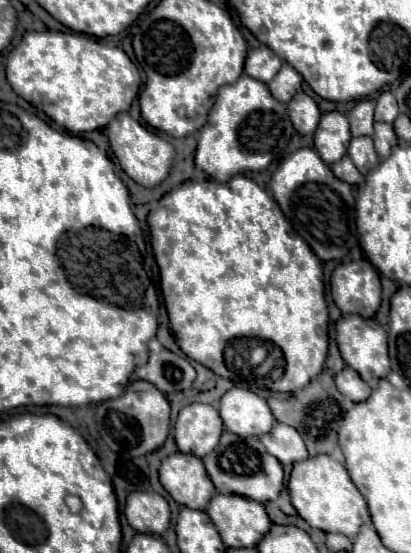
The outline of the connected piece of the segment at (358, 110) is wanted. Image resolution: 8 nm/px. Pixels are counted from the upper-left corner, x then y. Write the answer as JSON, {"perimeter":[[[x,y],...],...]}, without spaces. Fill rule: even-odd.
{"perimeter":[[[359,101],[353,111],[349,113],[349,123],[351,123],[351,135],[359,137],[359,135],[373,135],[373,111],[375,111],[375,103],[373,101]]]}

